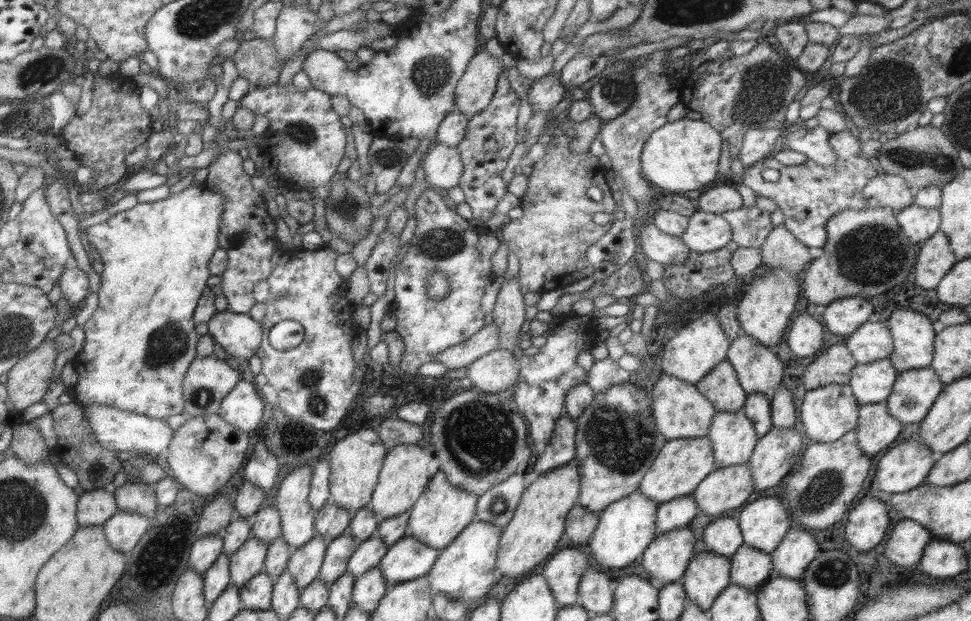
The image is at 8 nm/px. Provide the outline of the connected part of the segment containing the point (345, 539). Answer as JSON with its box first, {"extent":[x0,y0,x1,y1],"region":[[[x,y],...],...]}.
{"extent":[317,531,360,586],"region":[[[343,531],[332,538],[326,545],[322,565],[317,579],[329,586],[334,580],[346,572],[346,564],[351,553],[359,546],[360,540]]]}

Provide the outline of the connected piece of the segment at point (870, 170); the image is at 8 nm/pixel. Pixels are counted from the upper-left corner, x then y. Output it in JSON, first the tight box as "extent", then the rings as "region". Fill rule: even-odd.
{"extent":[740,128,877,248],"region":[[[851,128],[831,133],[828,138],[833,149],[835,162],[829,168],[819,167],[814,160],[806,159],[799,166],[783,166],[773,157],[757,161],[755,165],[745,168],[740,181],[751,188],[756,196],[770,198],[783,216],[782,225],[801,243],[808,248],[821,248],[826,241],[825,221],[837,212],[845,209],[861,210],[866,206],[862,195],[863,187],[870,178],[877,176],[875,168],[868,158],[861,153],[860,141]],[[765,169],[777,170],[779,178],[768,182],[761,178]]]}

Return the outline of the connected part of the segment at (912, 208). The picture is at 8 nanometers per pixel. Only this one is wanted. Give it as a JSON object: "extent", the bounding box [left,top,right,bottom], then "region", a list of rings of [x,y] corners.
{"extent":[895,202,940,245],"region":[[[914,202],[895,213],[895,218],[913,244],[921,245],[940,227],[939,209],[920,207]]]}

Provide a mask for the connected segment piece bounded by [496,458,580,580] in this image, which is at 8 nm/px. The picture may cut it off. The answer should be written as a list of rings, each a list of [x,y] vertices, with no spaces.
[[[574,458],[560,467],[533,477],[525,487],[513,518],[502,528],[496,554],[496,568],[509,578],[519,579],[551,556],[564,542],[565,517],[577,501],[580,476],[577,460]]]

